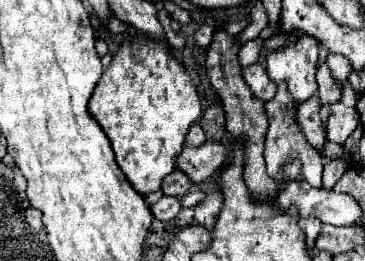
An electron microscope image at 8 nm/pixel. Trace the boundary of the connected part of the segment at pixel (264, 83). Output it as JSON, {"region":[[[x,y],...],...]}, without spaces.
{"region":[[[254,63],[254,65],[250,65],[250,67],[244,69],[244,81],[246,81],[246,85],[250,87],[250,91],[252,91],[258,99],[262,99],[262,101],[272,99],[274,93],[276,93],[276,85],[268,79],[266,69],[260,67],[258,63]]]}

